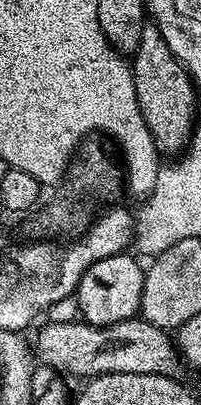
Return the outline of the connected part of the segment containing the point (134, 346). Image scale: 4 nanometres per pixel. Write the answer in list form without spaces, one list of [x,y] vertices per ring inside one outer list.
[[[141,319],[121,321],[115,325],[89,325],[87,321],[54,321],[38,333],[32,349],[50,369],[59,369],[59,374],[71,373],[74,377],[89,379],[105,373],[159,373],[161,377],[177,378],[178,372],[184,369],[184,362],[176,348],[176,341],[167,330],[156,327]]]

